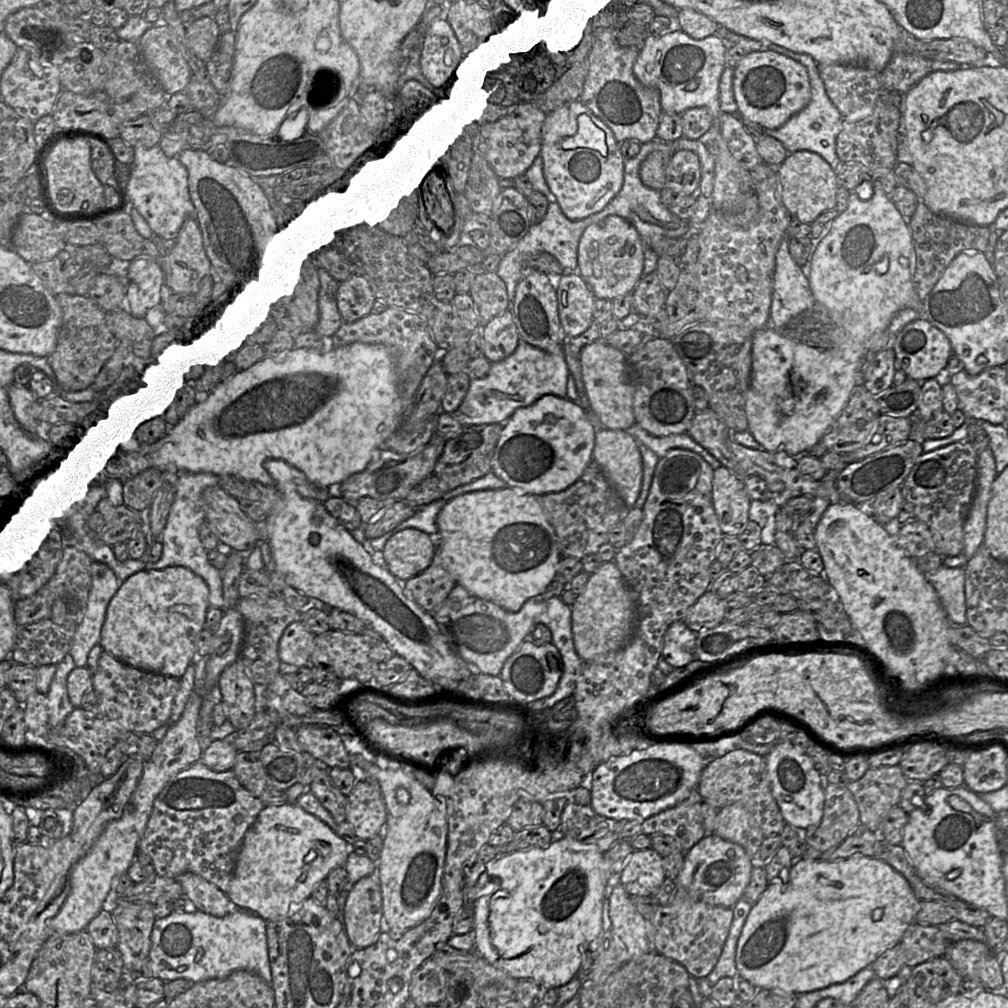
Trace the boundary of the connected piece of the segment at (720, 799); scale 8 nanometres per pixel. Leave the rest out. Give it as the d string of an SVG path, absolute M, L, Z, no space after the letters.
M736 748L711 760L701 773L697 790L705 803L718 809L741 803L753 815L765 837L779 835L786 825L772 795L766 759L763 756Z

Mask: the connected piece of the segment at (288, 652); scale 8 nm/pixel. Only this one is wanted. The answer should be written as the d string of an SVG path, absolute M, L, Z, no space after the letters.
M301 621L292 622L279 640L280 661L297 667L309 665L314 640L315 635Z

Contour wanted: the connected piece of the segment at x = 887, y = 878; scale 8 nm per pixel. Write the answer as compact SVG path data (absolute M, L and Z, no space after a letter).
M855 854L849 858L836 861L803 859L803 857L794 859L793 866L789 872L781 872L779 877L771 880L758 901L752 905L736 950L738 977L749 981L758 989L768 991L780 990L785 993L795 994L804 994L843 983L856 975L860 970L870 966L886 949L895 944L900 944L905 931L916 921L920 902L904 876L876 857Z

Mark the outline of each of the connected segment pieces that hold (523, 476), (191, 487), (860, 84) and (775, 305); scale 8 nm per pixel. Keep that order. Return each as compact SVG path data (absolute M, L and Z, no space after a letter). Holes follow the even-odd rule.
M543 395L533 404L518 408L503 423L503 428L491 459L491 472L507 483L508 487L521 493L543 496L566 490L583 474L587 465L593 460L593 448L596 434L595 422L578 403L568 398L556 395ZM552 414L556 417L553 424L545 421L545 416Z
M178 471L171 504L165 527L161 533L162 552L158 561L145 563L147 569L161 569L167 566L183 566L202 577L209 589L209 607L223 607L221 571L208 561L207 550L203 547L198 529L205 520L204 510L200 505L202 491L208 486L218 484L218 475L206 472Z
M896 51L881 71L856 64L818 64L819 74L826 93L843 118L865 105L875 105L883 92L904 93L923 77L937 70L957 70L960 64L951 61L928 59L919 55Z
M785 235L776 254L769 324L782 329L795 316L813 307L806 270L798 266L789 252L789 237Z

